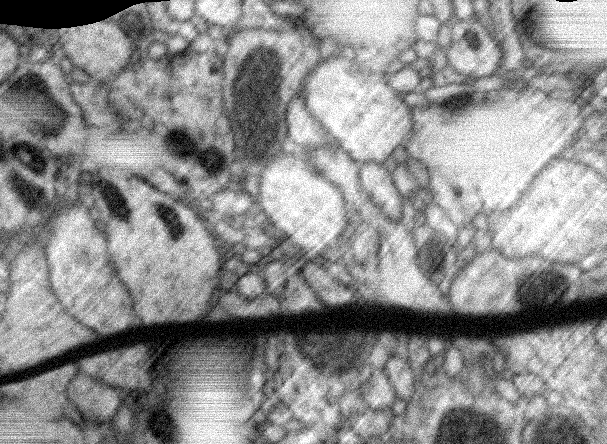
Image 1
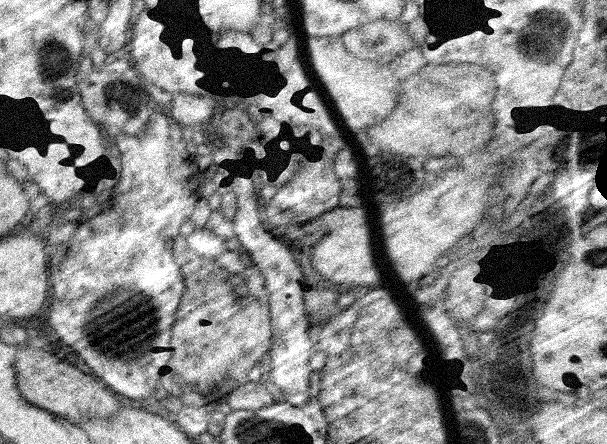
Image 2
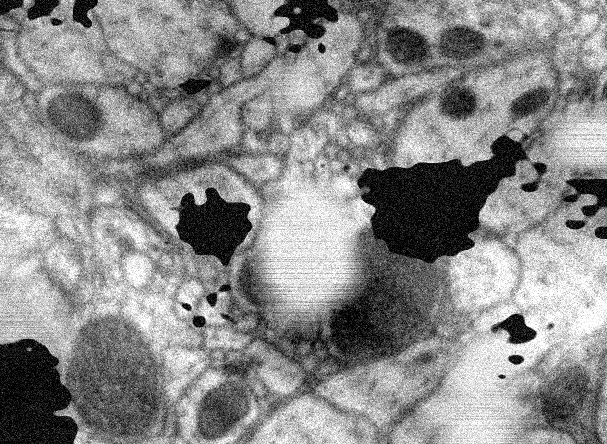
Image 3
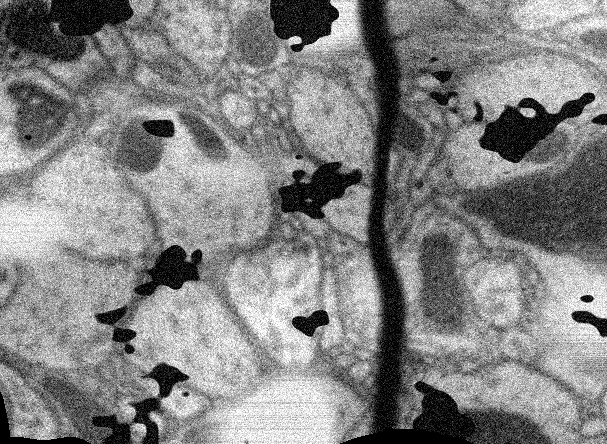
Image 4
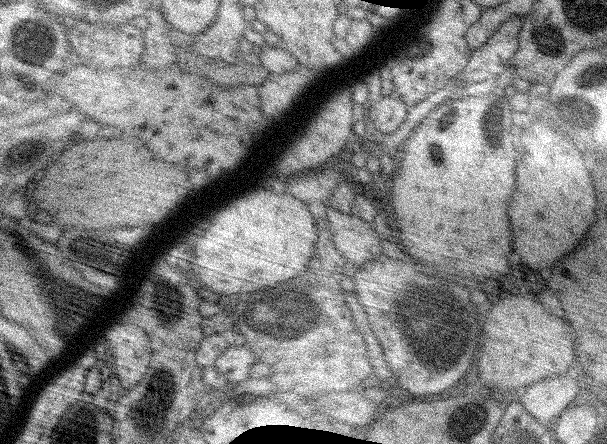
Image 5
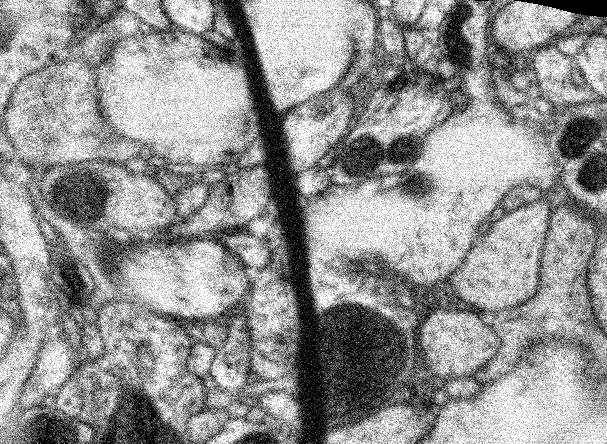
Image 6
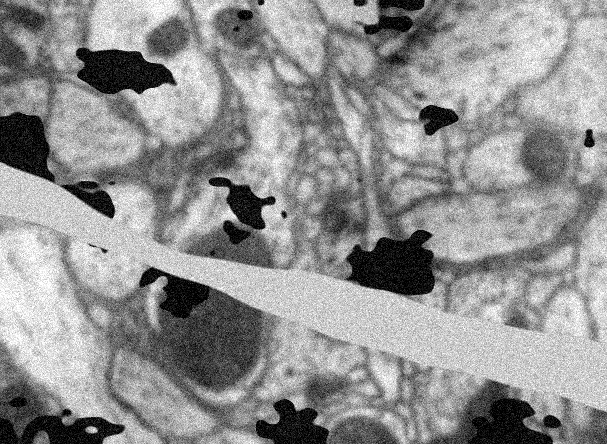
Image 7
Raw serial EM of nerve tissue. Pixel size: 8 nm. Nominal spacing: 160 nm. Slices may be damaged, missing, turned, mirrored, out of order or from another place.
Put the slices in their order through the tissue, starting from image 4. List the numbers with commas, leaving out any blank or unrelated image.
4, 5, 1, 3, 6, 7, 2

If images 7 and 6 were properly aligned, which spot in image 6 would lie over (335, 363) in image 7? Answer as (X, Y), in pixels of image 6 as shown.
(290, 370)

